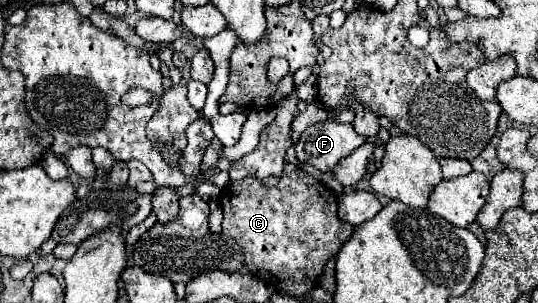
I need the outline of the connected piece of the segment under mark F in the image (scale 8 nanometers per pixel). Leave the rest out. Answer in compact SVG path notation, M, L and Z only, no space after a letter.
M322 121L312 123L302 133L296 145L296 157L302 163L316 167L318 171L332 171L342 157L348 157L354 149L366 143L366 137L358 135L350 123Z

